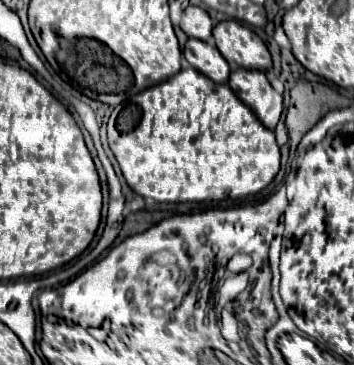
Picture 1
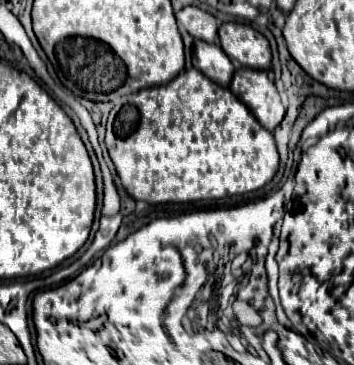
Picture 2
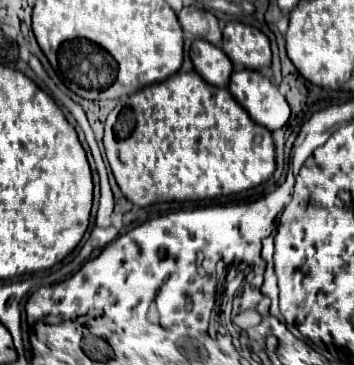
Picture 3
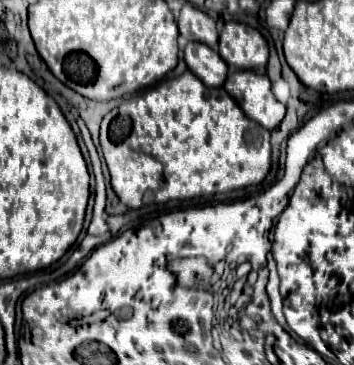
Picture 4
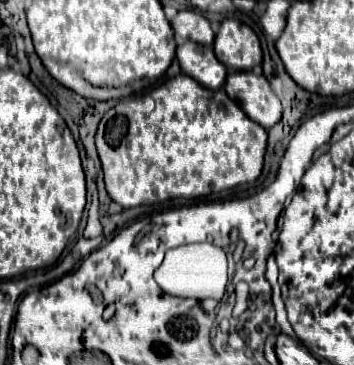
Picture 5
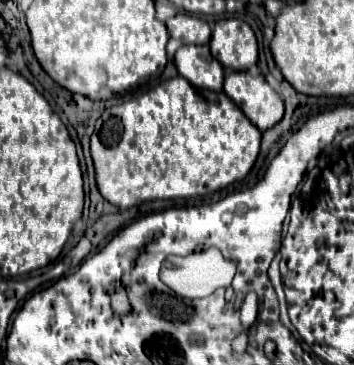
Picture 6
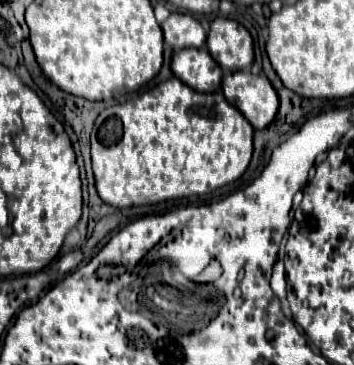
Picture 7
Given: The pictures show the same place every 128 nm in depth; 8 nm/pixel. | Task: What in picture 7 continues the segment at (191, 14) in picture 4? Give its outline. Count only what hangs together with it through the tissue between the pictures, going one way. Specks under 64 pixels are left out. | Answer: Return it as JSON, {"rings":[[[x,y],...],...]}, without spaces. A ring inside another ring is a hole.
{"rings":[[[172,12],[162,22],[162,32],[164,32],[164,42],[176,50],[180,50],[180,48],[202,48],[206,42],[204,28],[190,14]]]}

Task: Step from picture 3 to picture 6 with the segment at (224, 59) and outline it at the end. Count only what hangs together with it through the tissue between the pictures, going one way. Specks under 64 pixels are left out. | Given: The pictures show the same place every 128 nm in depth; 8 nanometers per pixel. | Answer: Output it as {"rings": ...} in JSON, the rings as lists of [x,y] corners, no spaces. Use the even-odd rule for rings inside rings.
{"rings":[[[182,46],[174,56],[174,64],[178,74],[192,82],[194,88],[222,92],[224,68],[212,60],[208,46]]]}

